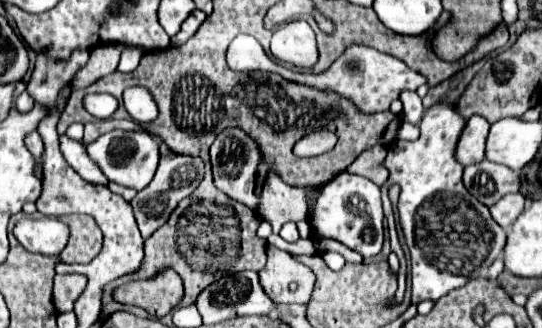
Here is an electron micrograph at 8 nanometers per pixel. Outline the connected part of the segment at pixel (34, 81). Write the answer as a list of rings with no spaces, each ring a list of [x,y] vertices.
[[[74,51],[68,63],[56,63],[50,55],[38,55],[32,79],[28,81],[28,93],[36,99],[36,103],[52,107],[62,87],[70,85],[72,77],[88,63],[88,51]]]

